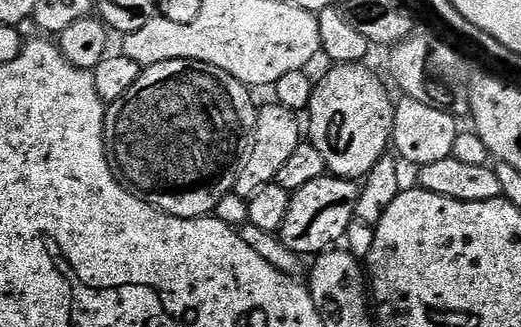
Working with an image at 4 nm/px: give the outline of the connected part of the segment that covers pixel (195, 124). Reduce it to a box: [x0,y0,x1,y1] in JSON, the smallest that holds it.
[103,60,257,219]

